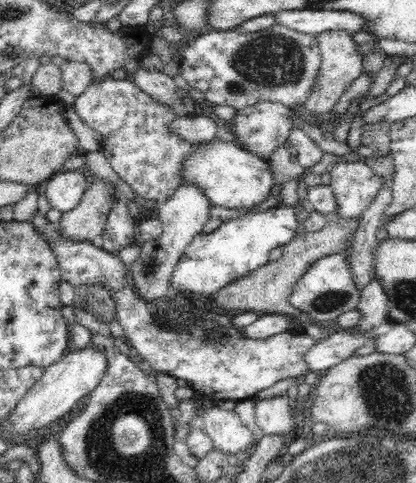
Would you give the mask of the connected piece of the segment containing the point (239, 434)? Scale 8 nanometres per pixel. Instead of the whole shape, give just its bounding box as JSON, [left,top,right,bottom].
[202,404,253,456]

